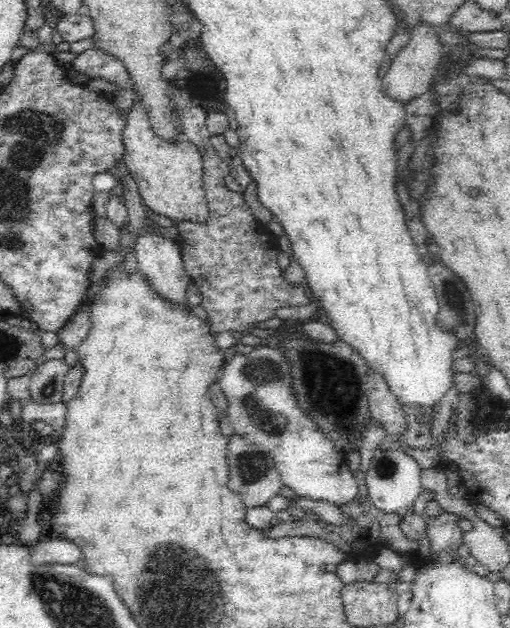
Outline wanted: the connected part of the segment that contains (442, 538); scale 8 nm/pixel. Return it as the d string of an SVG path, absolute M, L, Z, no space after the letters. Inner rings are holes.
M445 513L437 519L427 518L427 530L429 546L433 556L443 548L447 550L464 549L462 545L462 535L459 529L458 521L462 516Z

